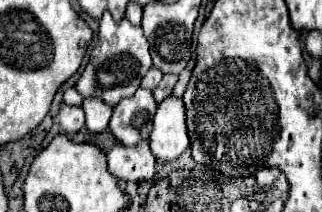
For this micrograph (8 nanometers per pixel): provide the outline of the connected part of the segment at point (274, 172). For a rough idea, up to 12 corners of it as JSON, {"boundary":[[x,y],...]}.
{"boundary":[[276,167],[256,173],[258,185],[272,187],[280,177]]}

